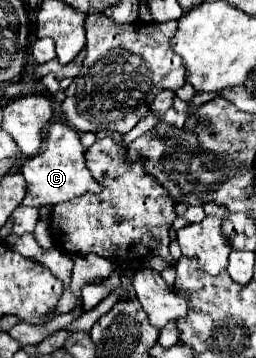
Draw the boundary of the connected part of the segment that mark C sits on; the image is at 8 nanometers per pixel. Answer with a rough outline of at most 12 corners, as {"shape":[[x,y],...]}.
{"shape":[[52,123],[46,149],[20,167],[22,205],[98,193],[78,131]]}

